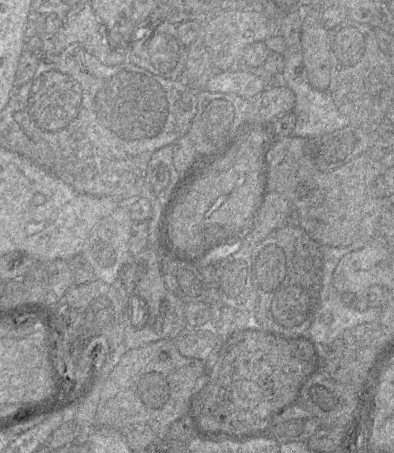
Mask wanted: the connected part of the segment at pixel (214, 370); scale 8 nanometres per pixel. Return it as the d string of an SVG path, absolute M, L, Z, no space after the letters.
M255 332L239 334L228 343L220 344L215 355L203 361L208 363L206 384L193 396L188 414L207 431L242 435L261 430L277 410L295 399L311 370L313 359L312 346L306 341L275 338Z

